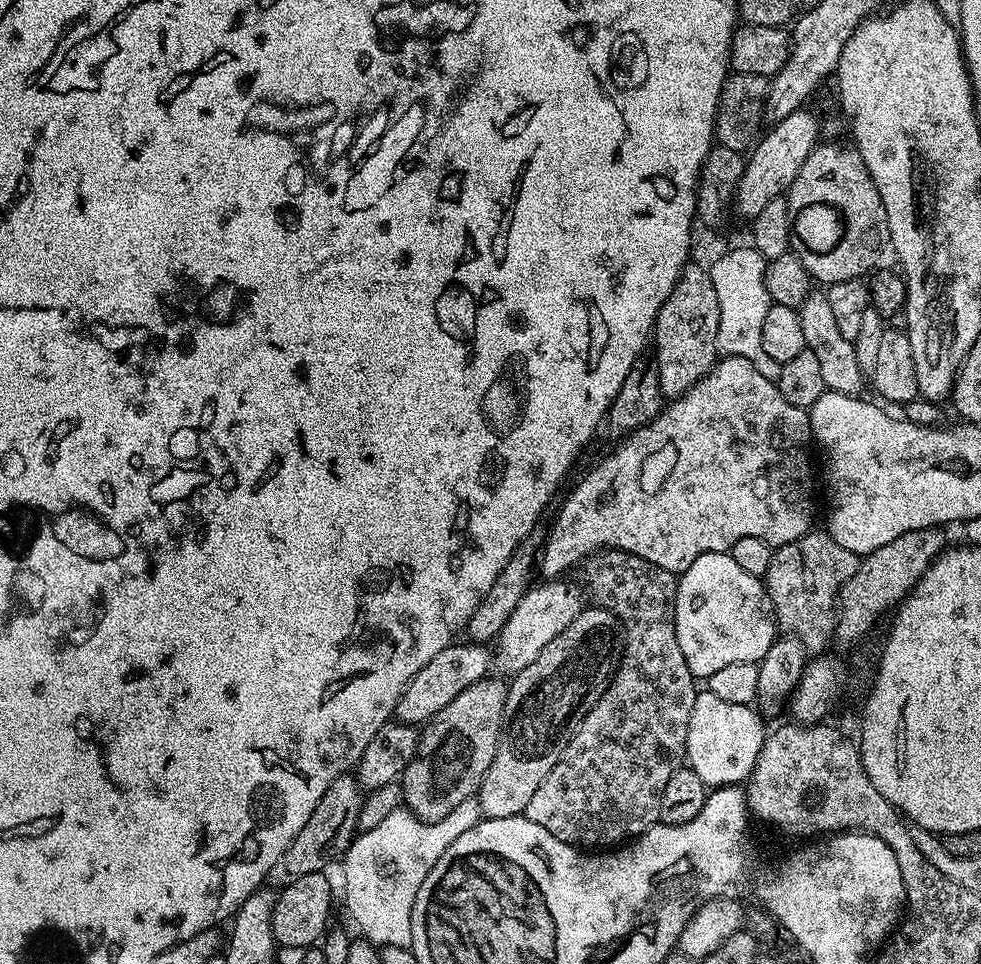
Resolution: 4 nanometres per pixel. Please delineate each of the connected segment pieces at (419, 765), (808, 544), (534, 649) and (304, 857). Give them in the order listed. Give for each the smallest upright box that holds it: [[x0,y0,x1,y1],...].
[[402,678,508,824],[762,530,861,654],[494,582,582,674],[282,774,365,878]]

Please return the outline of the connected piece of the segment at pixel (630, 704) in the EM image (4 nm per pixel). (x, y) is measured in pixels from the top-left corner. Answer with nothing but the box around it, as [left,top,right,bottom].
[522,548,698,850]

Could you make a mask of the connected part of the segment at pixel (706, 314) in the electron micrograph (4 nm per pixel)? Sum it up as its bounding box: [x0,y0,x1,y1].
[654,263,718,398]

